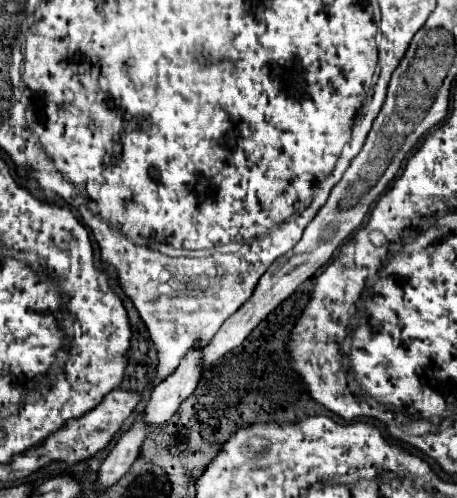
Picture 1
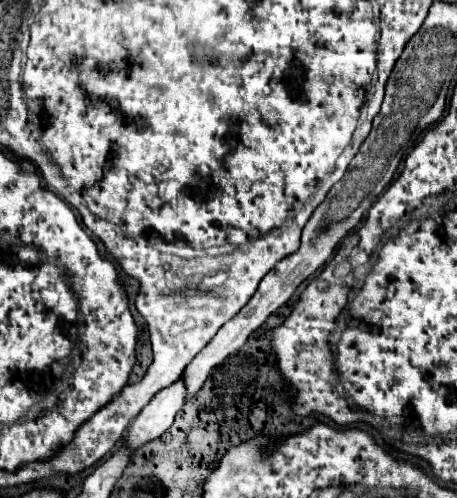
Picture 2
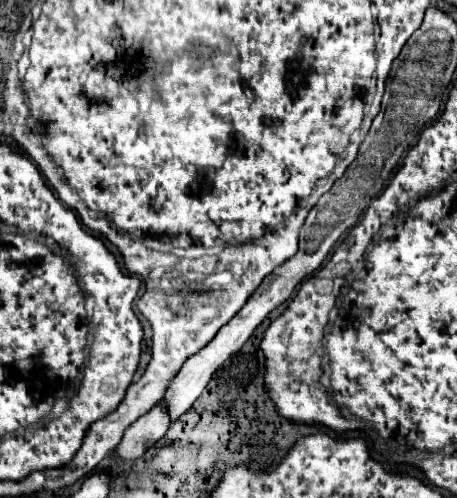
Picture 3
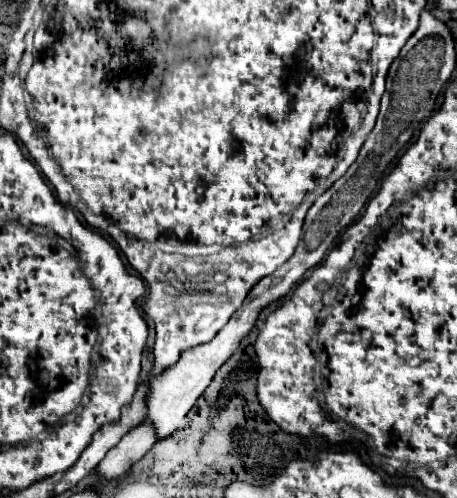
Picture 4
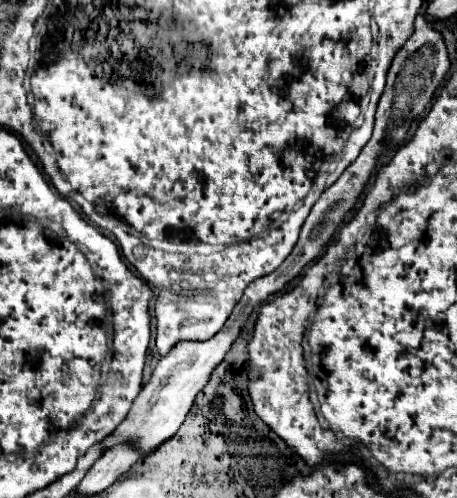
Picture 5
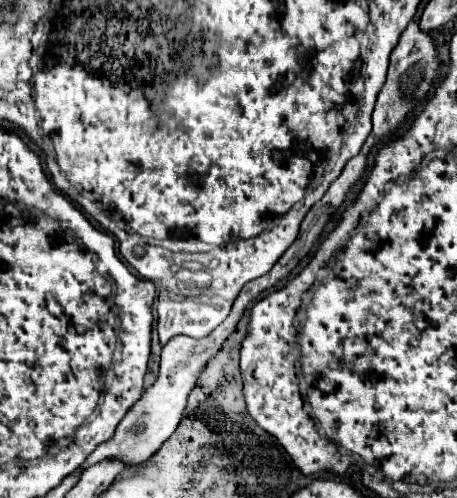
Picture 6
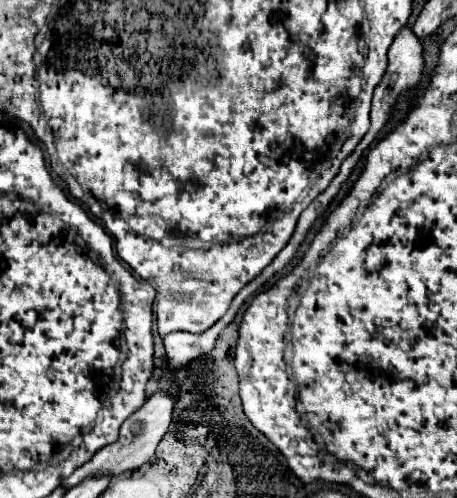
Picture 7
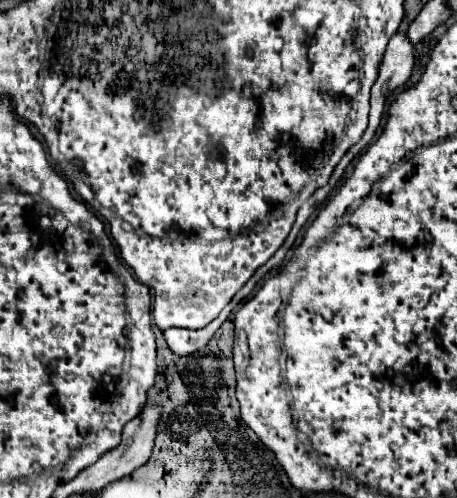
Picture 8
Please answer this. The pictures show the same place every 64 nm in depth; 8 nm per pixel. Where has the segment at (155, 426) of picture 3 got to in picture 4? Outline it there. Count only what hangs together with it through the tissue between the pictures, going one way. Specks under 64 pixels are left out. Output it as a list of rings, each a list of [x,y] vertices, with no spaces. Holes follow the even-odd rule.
[[[140,424],[138,428],[132,428],[124,438],[108,450],[104,460],[96,466],[96,476],[102,480],[114,480],[130,470],[134,462],[138,462],[156,442],[156,432],[150,424]]]

